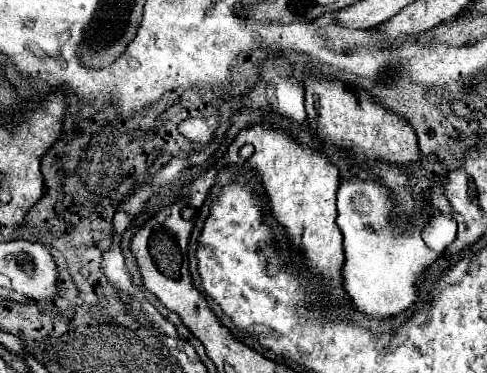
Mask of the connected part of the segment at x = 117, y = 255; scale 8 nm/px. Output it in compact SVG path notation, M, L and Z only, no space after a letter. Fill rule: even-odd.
M115 227L115 239L113 239L113 247L103 255L103 273L109 277L111 283L115 283L121 291L121 301L127 301L127 297L139 297L139 287L133 285L131 275L125 267L125 257L121 253L121 245L117 243L117 237L121 241L121 235L117 235L117 227Z

